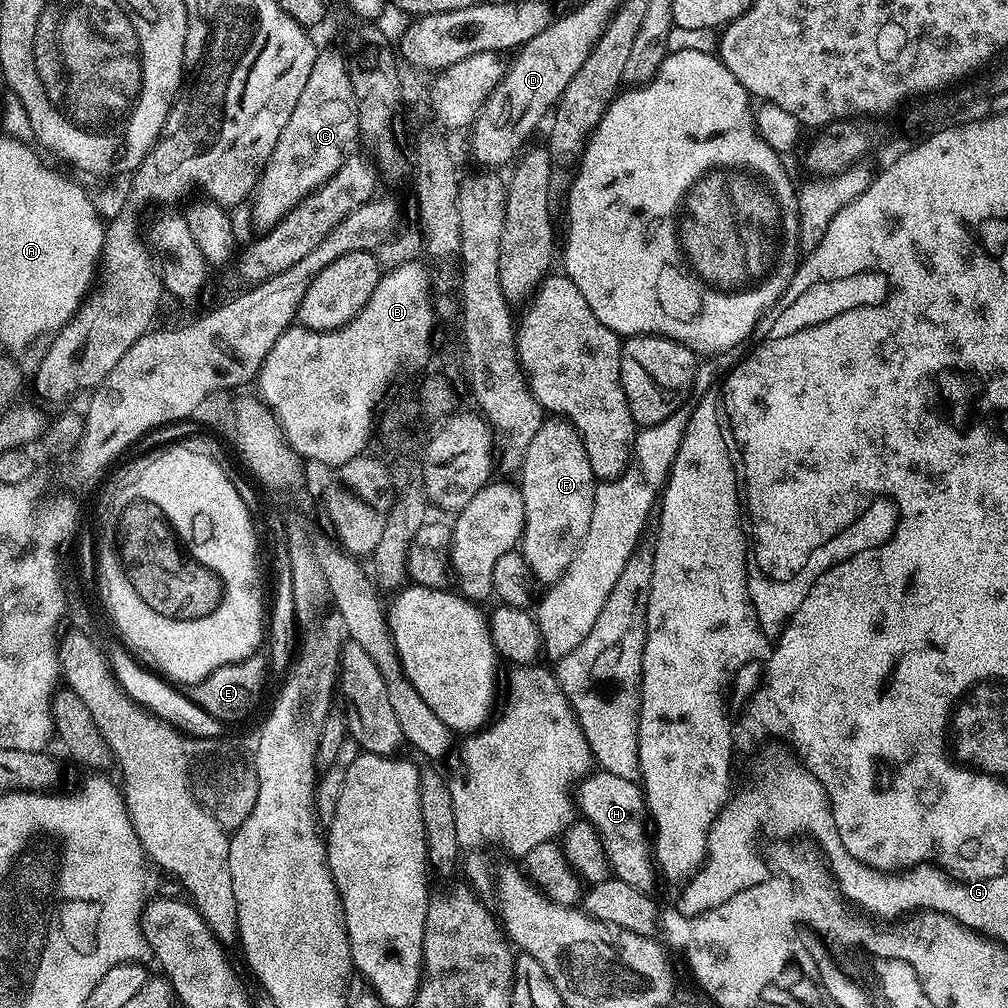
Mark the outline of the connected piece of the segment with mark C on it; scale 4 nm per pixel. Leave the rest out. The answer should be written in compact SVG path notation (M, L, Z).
M321 51L317 55L314 70L310 70L310 78L306 78L306 87L298 97L298 106L294 106L294 114L290 114L290 122L286 122L266 162L258 184L260 201L254 214L260 230L273 228L302 198L321 188L342 166L344 157L353 151L352 143L360 136L358 106L350 86L348 65L337 52Z

